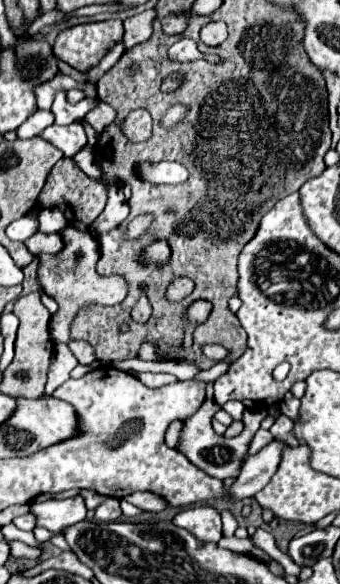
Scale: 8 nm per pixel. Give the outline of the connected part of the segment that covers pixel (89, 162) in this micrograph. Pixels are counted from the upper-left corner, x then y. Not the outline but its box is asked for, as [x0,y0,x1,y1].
[73,147,105,179]

